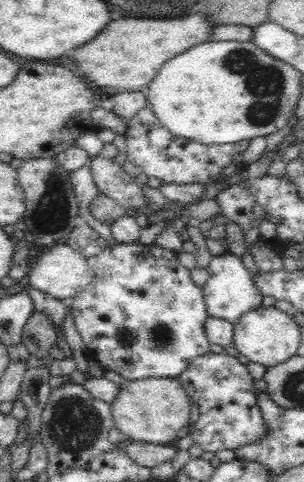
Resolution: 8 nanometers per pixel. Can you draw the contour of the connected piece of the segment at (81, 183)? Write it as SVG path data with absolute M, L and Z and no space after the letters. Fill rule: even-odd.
M89 163L71 171L69 182L72 184L78 202L80 217L85 222L84 225L88 225L94 229L96 234L100 235L104 240L110 239L111 225L97 221L95 217L90 214L90 203L92 203L92 200L99 194L99 191Z

